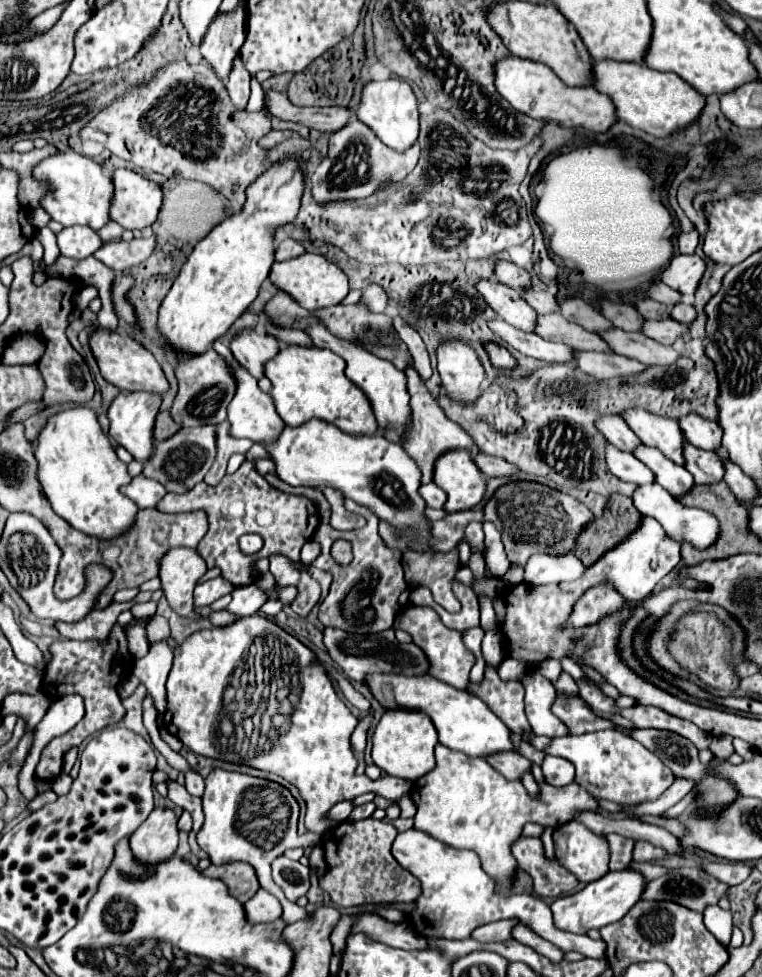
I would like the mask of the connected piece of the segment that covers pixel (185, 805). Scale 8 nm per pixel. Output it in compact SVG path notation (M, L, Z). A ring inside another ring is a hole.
M167 780L167 796L171 802L175 802L177 806L181 806L183 810L189 810L191 816L193 816L193 830L191 830L191 842L193 842L193 836L201 830L203 826L203 810L201 810L201 798L197 796L191 796L185 786L181 786L179 782L175 780Z

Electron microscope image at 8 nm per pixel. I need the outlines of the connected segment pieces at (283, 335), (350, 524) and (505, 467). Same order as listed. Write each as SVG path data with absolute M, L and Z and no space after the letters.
M269 326L269 332L281 340L283 344L297 344L297 346L313 346L313 340L303 332L303 330L283 330L283 328L273 328Z
M321 488L325 494L327 502L331 504L331 520L329 524L337 530L351 530L351 528L361 528L365 524L365 518L359 514L351 514L343 508L343 498L339 492L333 492L329 488Z
M473 454L473 460L475 464L481 468L481 472L485 472L485 476L489 478L515 478L521 470L503 460L503 458L497 458L497 456L489 456L489 454Z

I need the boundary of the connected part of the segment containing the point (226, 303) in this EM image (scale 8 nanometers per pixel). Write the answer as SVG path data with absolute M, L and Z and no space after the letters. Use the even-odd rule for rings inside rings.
M289 154L271 164L249 184L241 212L225 218L197 242L159 308L159 328L169 346L193 354L205 352L257 298L275 262L277 246L273 234L281 226L291 224L301 208L305 176L301 164L297 164L299 158L299 154Z

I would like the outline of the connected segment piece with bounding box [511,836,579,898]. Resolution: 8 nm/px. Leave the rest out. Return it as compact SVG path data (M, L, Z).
M519 838L513 844L513 856L521 870L525 870L533 878L535 894L559 898L569 894L579 882L577 878L565 870L557 860L549 860L543 850L543 842L539 838Z

